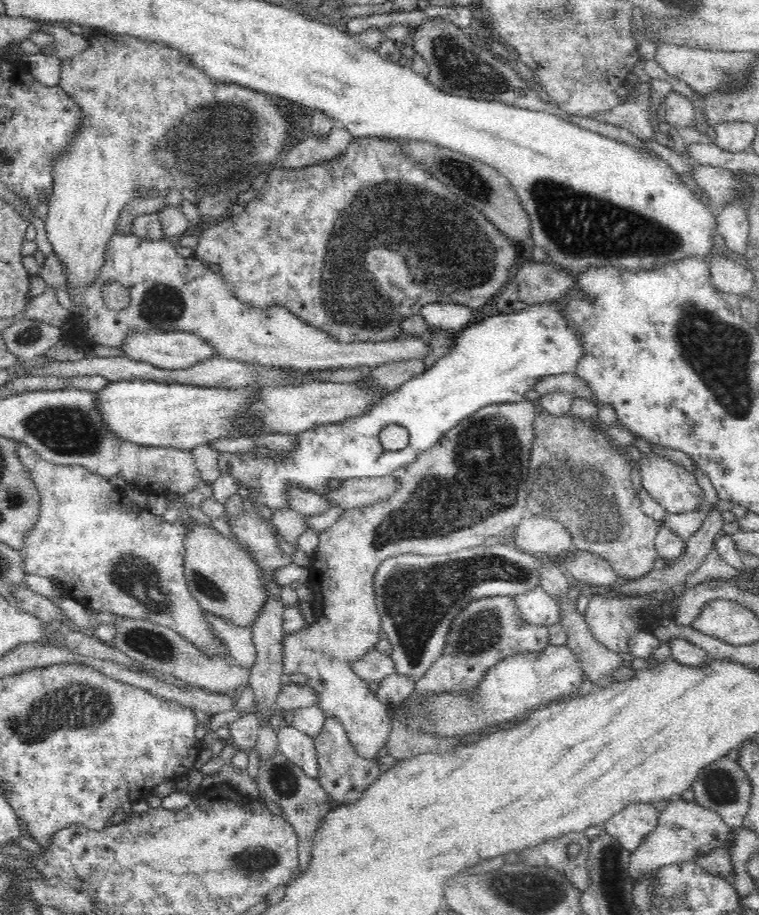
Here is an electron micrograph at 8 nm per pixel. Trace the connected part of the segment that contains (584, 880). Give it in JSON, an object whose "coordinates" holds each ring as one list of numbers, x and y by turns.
{"coordinates":[[572,832,530,846,519,855,528,866,550,867,564,873,583,892,591,883,587,869,589,852,590,839,582,832]]}

